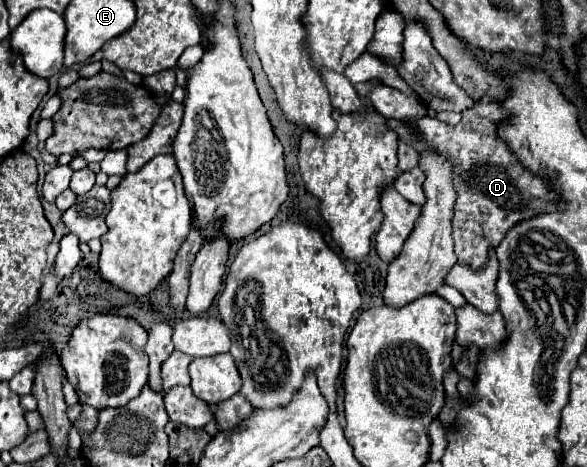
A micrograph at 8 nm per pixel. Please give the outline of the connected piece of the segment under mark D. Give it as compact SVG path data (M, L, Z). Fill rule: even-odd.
M483 97L473 105L473 109L465 109L463 119L457 125L449 125L439 121L437 117L421 117L413 121L395 121L387 119L389 129L395 129L401 143L413 145L415 149L433 149L441 155L445 155L453 167L453 187L457 191L457 203L453 209L453 239L455 239L455 255L461 263L469 263L473 269L483 267L487 261L487 251L491 245L499 245L499 241L505 237L507 229L511 229L515 223L535 217L543 211L549 211L553 197L557 197L555 191L549 191L543 179L529 173L517 157L507 149L505 143L501 143L495 135L495 123L505 117L505 111L493 97Z

